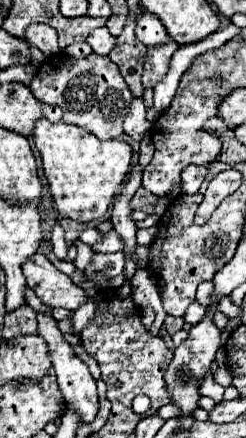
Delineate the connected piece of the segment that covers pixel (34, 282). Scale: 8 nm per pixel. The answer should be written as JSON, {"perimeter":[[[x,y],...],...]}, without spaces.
{"perimeter":[[[37,253],[27,263],[23,263],[23,275],[27,285],[37,293],[37,297],[49,307],[63,307],[75,311],[87,303],[87,293],[61,273],[45,255]]]}

